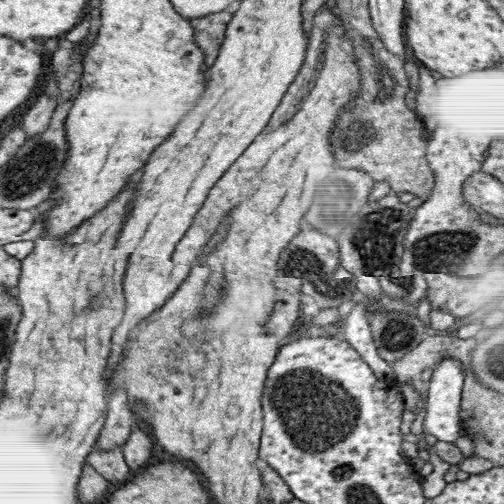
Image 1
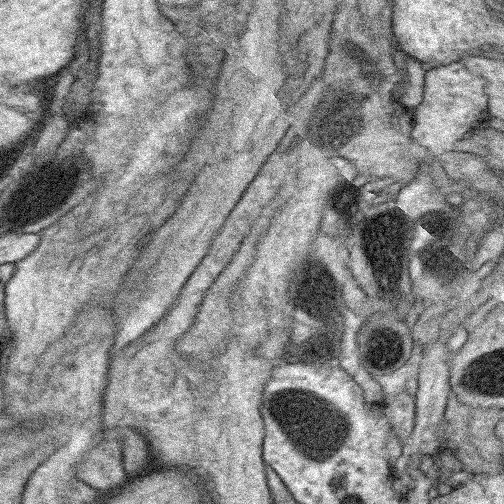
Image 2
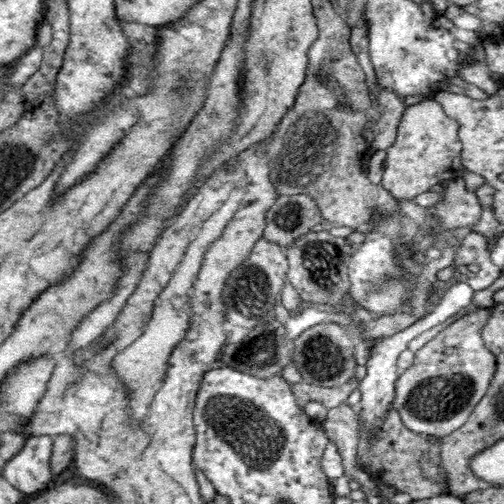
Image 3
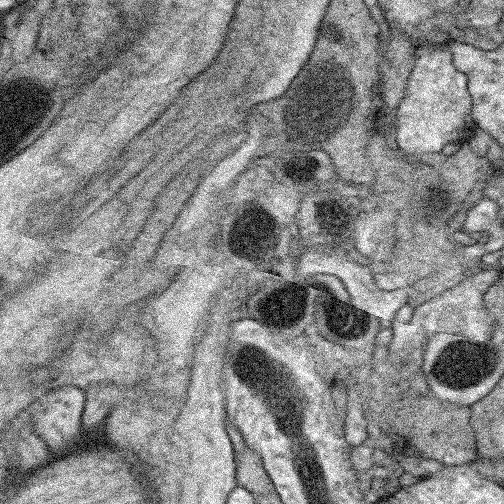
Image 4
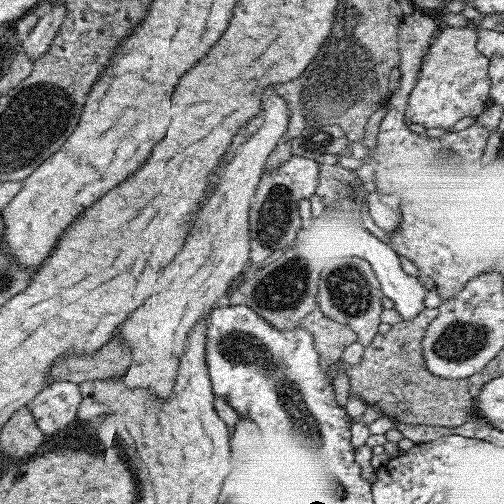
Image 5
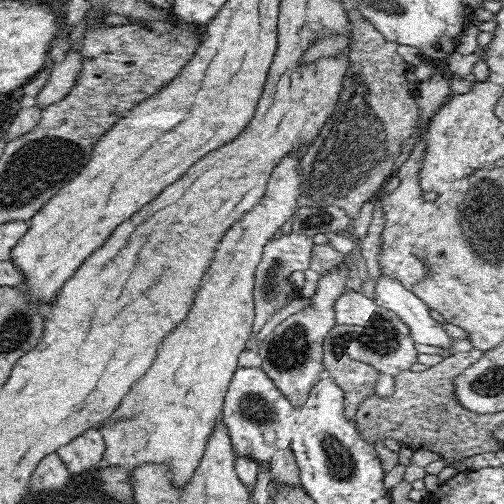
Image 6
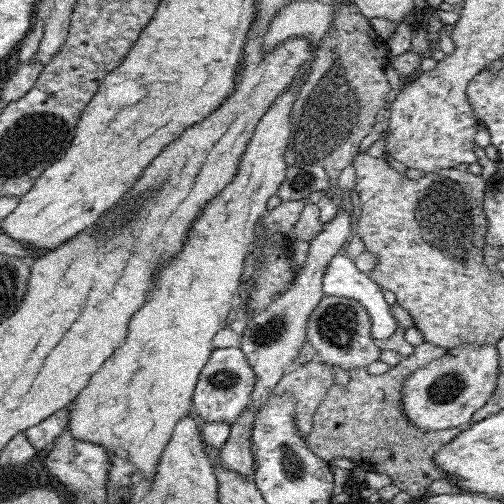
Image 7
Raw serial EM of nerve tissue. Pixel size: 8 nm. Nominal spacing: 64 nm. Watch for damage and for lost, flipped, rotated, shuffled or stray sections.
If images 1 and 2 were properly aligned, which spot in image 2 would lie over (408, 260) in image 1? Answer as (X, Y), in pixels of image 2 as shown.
(417, 268)

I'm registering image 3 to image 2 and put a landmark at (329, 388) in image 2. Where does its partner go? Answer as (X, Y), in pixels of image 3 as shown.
(268, 395)

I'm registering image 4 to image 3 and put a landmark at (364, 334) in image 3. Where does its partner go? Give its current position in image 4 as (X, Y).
(363, 288)

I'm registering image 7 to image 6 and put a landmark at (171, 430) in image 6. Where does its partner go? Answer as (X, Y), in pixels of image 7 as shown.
(140, 405)

